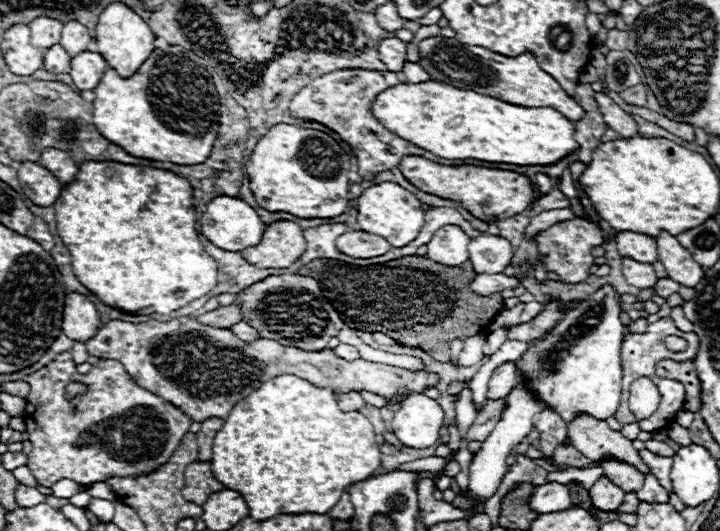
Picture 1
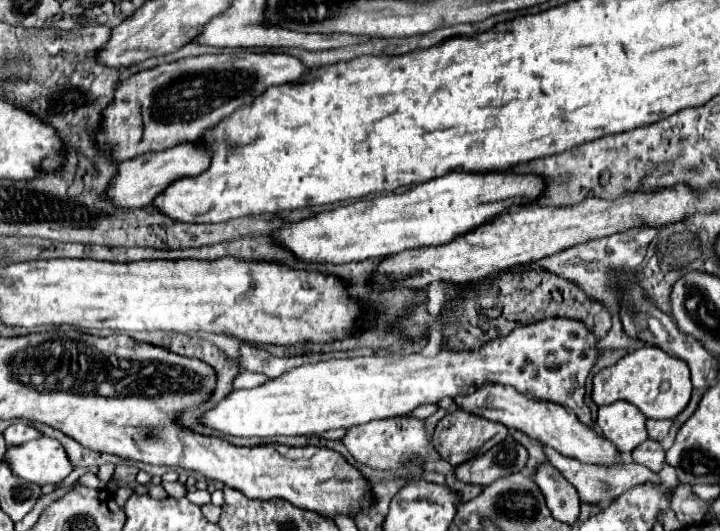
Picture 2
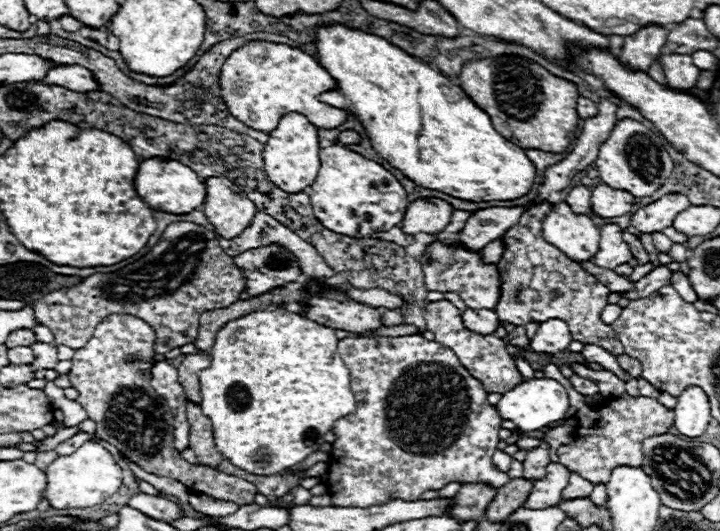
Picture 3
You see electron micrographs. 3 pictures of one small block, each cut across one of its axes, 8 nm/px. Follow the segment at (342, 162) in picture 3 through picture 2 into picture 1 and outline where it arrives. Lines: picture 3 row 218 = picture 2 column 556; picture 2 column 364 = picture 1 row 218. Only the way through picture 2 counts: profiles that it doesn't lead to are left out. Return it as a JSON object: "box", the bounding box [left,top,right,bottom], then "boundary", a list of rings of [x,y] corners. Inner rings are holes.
{"box":[358,182,424,248],"boundary":[[[380,182],[370,188],[366,188],[358,198],[358,226],[364,232],[376,234],[386,238],[394,248],[406,246],[410,240],[414,240],[424,224],[424,210],[420,208],[422,202],[394,182]]]}

